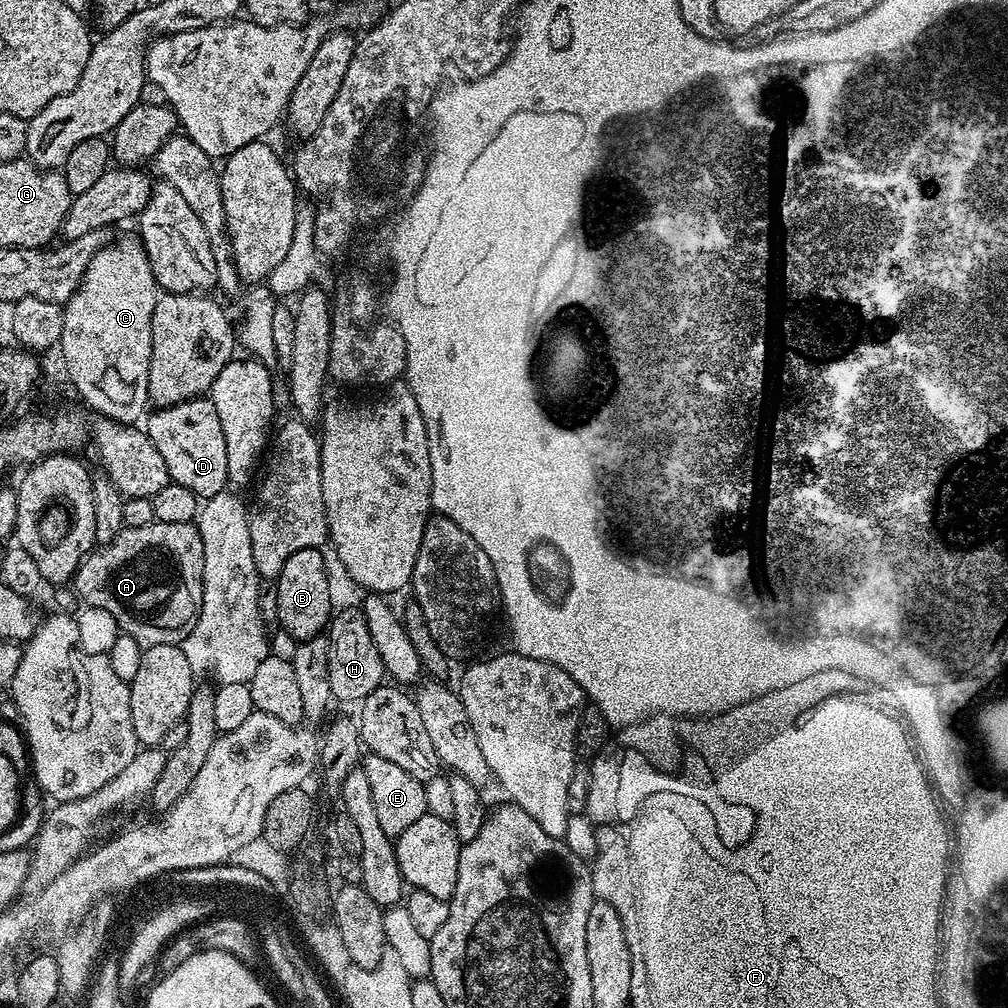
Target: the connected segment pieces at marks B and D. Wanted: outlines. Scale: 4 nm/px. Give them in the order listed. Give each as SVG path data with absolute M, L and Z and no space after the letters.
M321 549L298 550L298 554L290 554L290 558L286 558L286 566L282 566L274 583L278 594L276 618L279 627L284 627L293 636L293 641L309 640L327 629L334 611L330 602L326 563L323 562Z
M208 398L187 400L169 408L156 408L147 417L146 431L150 442L158 446L162 462L166 462L168 479L178 486L186 486L198 498L217 496L229 487L227 476L226 438L222 423Z

